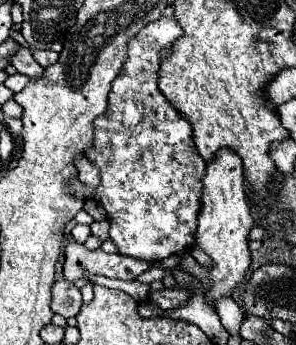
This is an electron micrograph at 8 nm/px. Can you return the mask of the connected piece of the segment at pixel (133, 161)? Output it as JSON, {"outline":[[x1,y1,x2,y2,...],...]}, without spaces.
{"outline":[[161,16,129,40,127,58,111,84,107,110,93,120,93,146,85,148,87,160,99,170,101,184,91,188,79,178,67,182,75,198,95,198,103,204,117,250,145,262,191,248,201,212,207,164,193,146,191,124,177,114,157,86,161,52,169,50,181,34,173,16]]}

